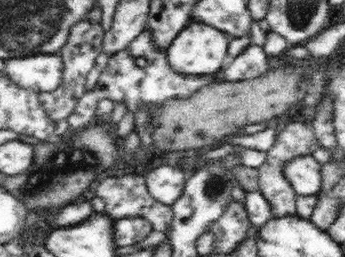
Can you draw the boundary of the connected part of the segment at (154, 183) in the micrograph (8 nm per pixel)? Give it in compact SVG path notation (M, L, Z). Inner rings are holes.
M165 163L147 173L146 184L156 200L173 205L182 196L188 178L184 170Z

